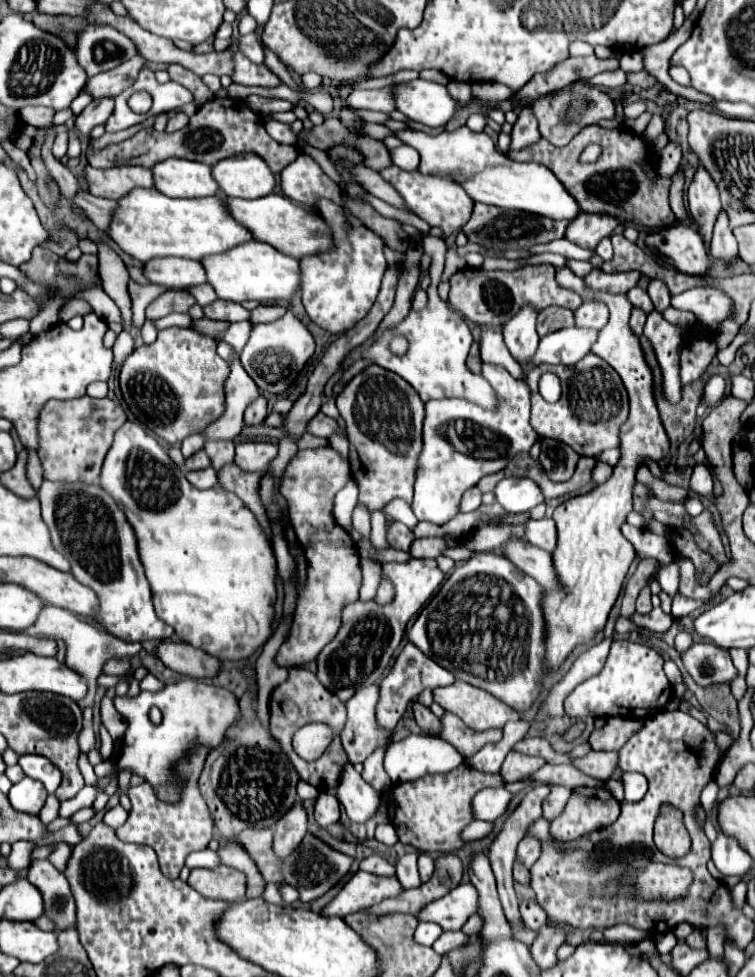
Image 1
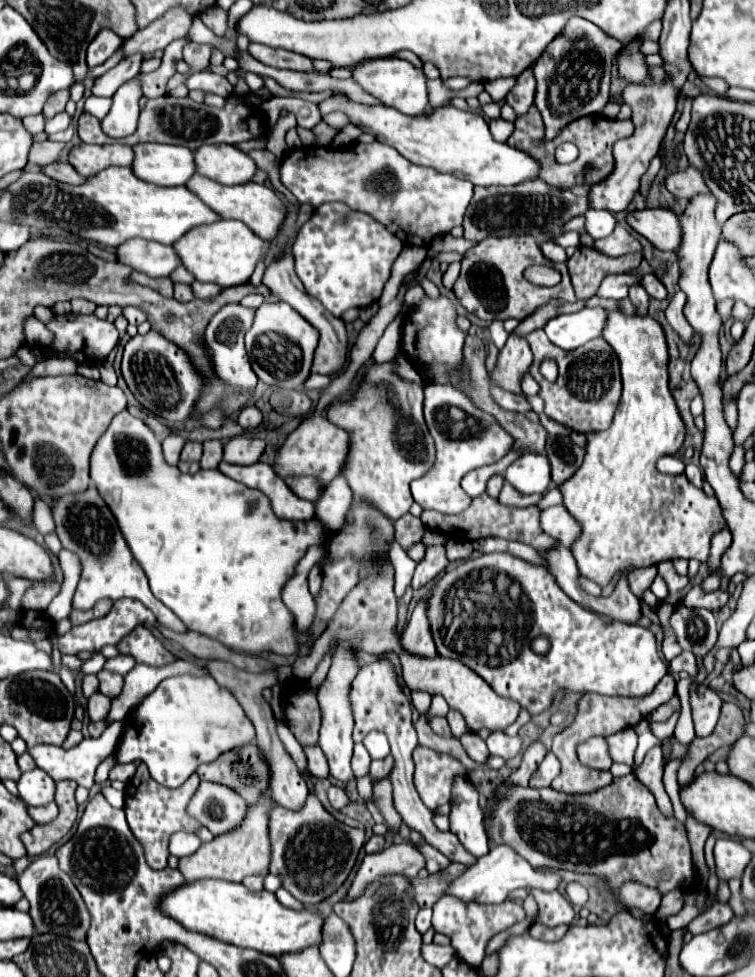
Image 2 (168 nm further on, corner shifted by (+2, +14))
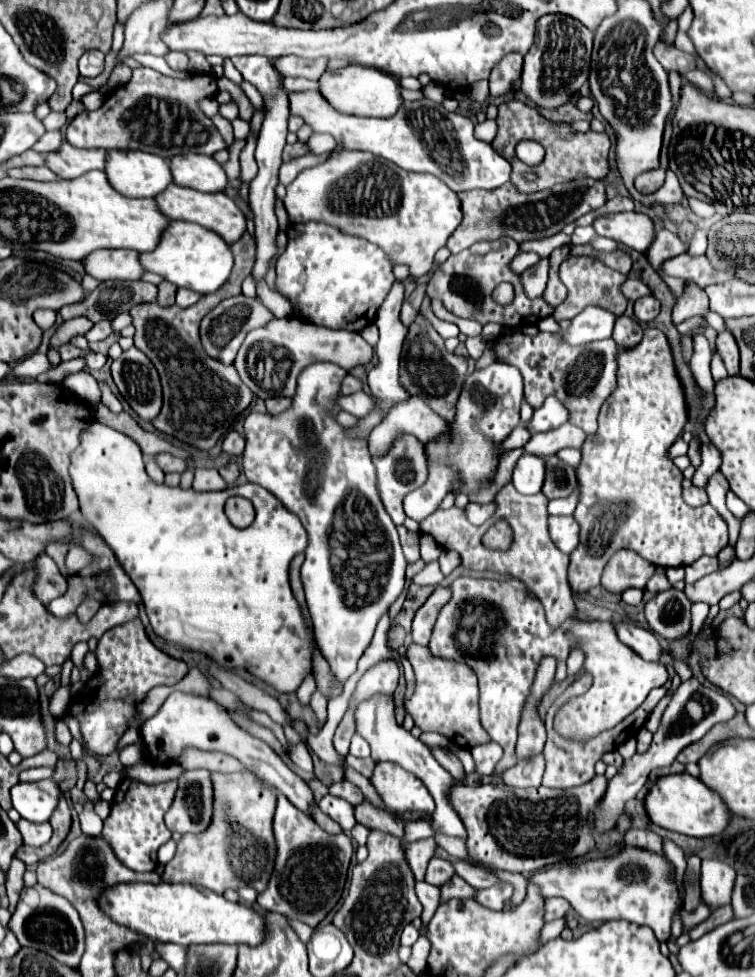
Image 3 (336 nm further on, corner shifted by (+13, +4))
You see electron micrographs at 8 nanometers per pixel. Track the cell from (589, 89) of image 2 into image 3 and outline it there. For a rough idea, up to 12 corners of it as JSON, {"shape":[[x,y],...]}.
{"shape":[[542,16],[522,92],[556,108],[588,80],[594,32]]}

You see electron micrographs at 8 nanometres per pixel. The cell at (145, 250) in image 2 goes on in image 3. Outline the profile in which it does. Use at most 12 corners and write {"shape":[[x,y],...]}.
{"shape":[[94,250],[80,260],[96,280],[140,280],[136,250]]}

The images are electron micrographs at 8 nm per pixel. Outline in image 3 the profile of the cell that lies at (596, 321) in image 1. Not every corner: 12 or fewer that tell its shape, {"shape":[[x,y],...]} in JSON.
{"shape":[[640,280],[622,284],[622,294],[628,300],[650,296],[650,290]]}

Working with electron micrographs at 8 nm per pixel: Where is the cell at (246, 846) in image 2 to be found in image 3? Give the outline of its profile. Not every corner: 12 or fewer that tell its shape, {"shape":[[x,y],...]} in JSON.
{"shape":[[212,772],[212,826],[184,834],[162,880],[266,890],[276,788]]}

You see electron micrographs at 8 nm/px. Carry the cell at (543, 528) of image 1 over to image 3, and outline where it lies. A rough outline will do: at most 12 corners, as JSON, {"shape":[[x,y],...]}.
{"shape":[[550,516],[554,544],[570,554],[578,546],[574,516]]}

